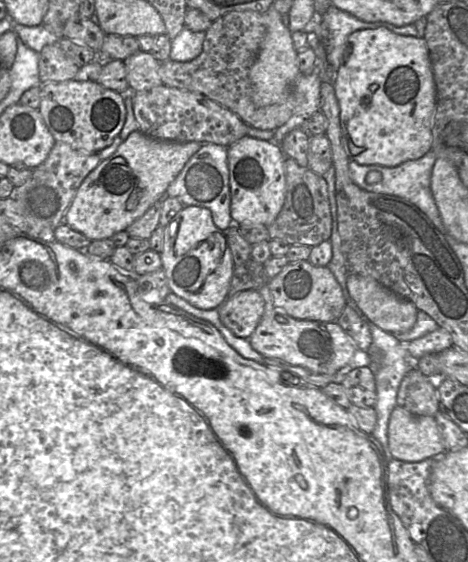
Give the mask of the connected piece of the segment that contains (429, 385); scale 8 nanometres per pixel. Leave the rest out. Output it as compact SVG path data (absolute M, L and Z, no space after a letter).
M418 368L411 369L402 379L397 405L418 416L435 416L439 411L438 384Z

